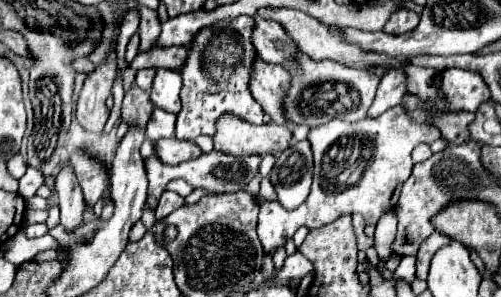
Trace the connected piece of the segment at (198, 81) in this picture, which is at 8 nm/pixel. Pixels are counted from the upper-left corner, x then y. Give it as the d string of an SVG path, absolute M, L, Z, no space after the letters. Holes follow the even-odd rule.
M219 35L213 43L211 49L205 51L205 65L203 65L203 45L191 45L191 55L187 59L187 63L183 65L183 69L179 71L183 77L183 89L181 89L181 101L183 101L183 109L177 115L177 129L175 135L177 139L187 139L193 141L199 135L215 135L215 123L223 113L231 113L237 117L243 117L245 121L253 123L253 125L261 125L263 123L263 109L261 105L251 99L249 93L249 75L251 75L251 67L249 65L235 65L237 59L241 57L241 47L237 37L233 35ZM227 69L233 69L229 79L227 79Z

